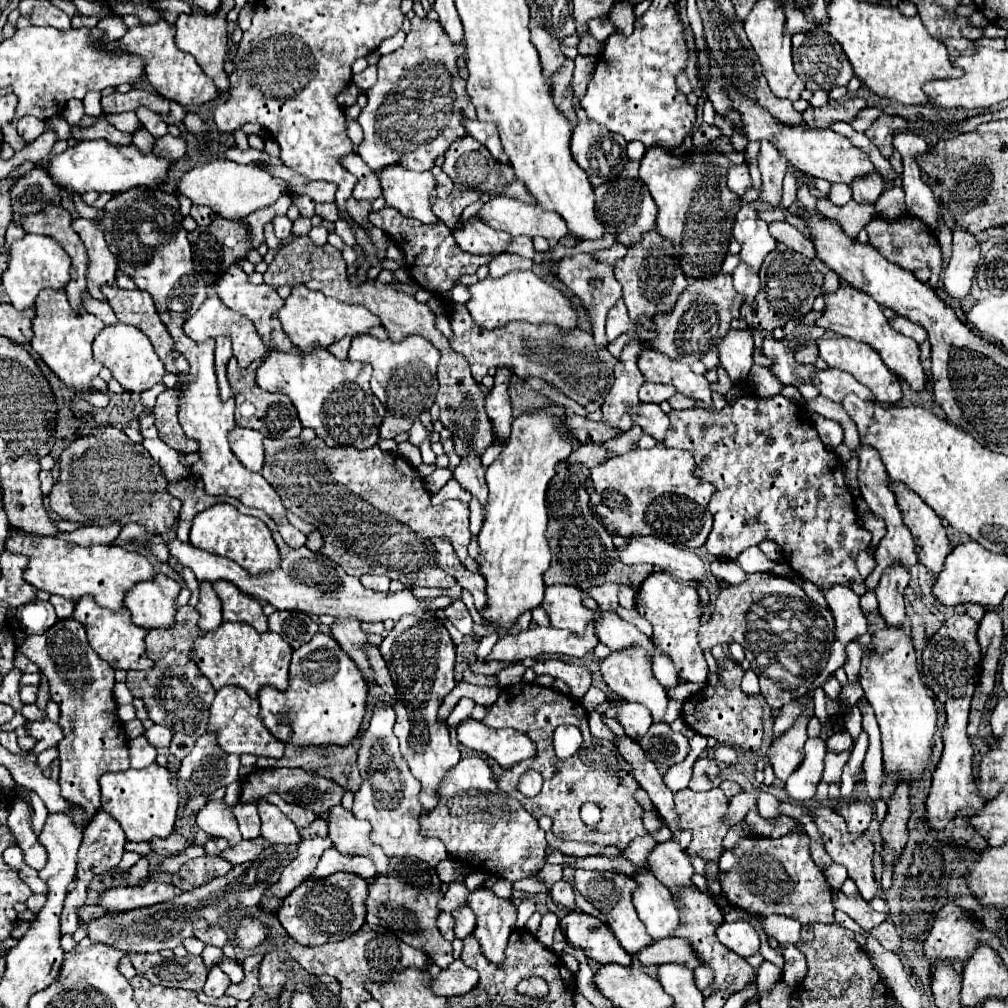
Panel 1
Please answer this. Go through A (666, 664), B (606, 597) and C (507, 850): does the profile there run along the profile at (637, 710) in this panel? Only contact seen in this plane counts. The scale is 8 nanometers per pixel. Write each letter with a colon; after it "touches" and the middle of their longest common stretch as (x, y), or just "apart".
A: apart
B: apart
C: apart

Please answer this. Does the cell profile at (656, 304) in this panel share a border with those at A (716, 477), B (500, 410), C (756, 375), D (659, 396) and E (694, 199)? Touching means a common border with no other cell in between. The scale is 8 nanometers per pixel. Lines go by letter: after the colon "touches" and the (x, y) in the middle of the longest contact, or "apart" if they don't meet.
A: apart
B: apart
C: apart
D: apart
E: touches (674, 250)

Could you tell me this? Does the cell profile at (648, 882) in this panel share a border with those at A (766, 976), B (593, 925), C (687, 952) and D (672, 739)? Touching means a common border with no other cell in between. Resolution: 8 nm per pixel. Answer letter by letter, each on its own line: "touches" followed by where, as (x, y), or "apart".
A: apart
B: apart
C: touches (664, 937)
D: apart

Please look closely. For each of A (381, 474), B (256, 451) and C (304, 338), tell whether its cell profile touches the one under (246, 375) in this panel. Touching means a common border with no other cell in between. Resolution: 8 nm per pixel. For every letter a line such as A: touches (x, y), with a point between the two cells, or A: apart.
A: touches (280, 438)
B: touches (250, 428)
C: apart

